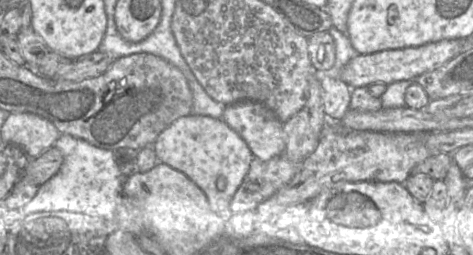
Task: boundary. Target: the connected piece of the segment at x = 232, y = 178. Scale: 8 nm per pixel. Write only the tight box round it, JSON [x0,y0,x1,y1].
[153,114,253,214]

